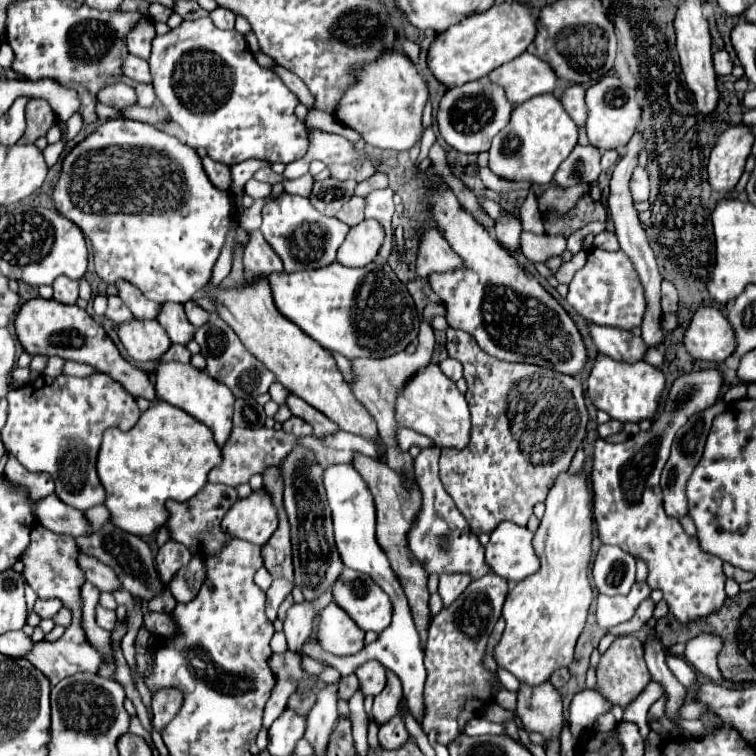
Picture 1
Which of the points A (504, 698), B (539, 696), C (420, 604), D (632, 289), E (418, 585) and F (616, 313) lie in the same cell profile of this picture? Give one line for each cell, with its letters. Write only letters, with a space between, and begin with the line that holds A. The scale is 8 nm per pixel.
A
B
C E
D F

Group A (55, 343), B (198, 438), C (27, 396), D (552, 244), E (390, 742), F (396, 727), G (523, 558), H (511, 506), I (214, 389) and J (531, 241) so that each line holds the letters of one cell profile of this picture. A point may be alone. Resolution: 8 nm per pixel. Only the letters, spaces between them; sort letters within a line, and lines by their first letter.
A
B
C
D J
E F
G
H
I

